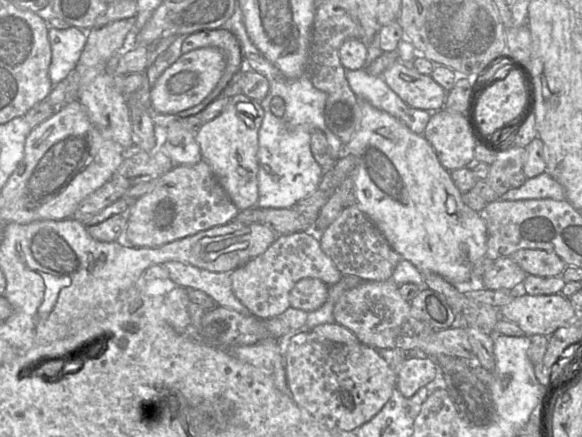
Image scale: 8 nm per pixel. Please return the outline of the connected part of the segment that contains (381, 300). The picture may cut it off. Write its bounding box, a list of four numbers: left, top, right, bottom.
[333,281,434,351]

